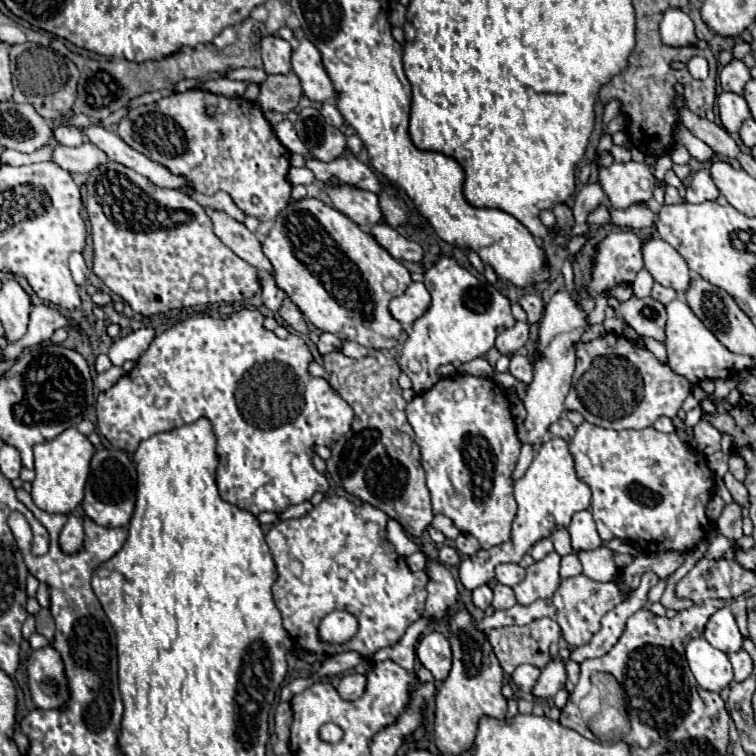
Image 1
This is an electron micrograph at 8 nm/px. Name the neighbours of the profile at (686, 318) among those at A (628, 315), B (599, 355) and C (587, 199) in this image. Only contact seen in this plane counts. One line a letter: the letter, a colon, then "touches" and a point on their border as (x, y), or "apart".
A: touches (665, 323)
B: touches (678, 374)
C: apart

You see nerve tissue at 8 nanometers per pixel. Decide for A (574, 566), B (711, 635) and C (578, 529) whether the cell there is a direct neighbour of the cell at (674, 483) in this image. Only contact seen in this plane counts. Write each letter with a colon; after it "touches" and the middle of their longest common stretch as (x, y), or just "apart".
A: apart
B: apart
C: touches (596, 526)

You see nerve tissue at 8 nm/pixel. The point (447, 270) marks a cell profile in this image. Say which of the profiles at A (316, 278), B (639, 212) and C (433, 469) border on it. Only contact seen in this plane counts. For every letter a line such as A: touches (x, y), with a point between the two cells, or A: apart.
A: touches (402, 339)
B: apart
C: touches (430, 388)

